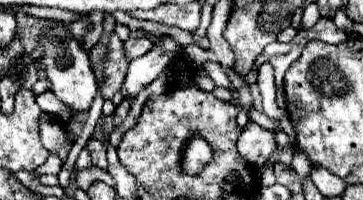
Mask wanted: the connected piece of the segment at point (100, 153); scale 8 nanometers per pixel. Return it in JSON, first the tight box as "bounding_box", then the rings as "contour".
{"bounding_box":[87,135,107,169],"contour":[[[91,135],[89,141],[87,141],[87,149],[89,149],[89,155],[91,155],[93,165],[95,167],[101,167],[101,169],[107,169],[107,157],[105,157],[107,145],[103,141],[99,141],[95,135]]]}

